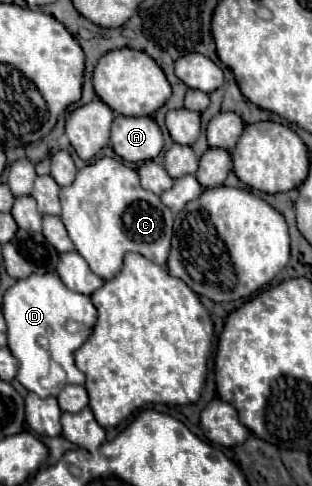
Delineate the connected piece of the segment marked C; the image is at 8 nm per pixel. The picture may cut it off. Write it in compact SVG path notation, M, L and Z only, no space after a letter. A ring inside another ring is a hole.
M98 158L78 170L72 196L60 196L62 222L76 250L102 280L114 278L122 268L126 252L138 252L154 264L166 266L172 240L174 214L160 202L158 194L140 186L138 172L114 158Z

